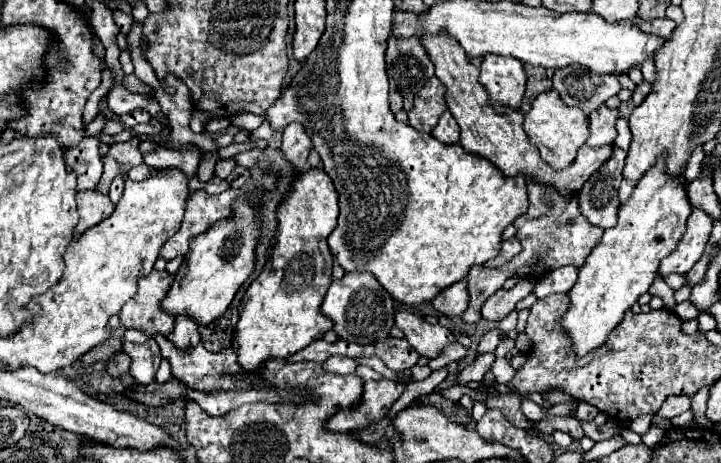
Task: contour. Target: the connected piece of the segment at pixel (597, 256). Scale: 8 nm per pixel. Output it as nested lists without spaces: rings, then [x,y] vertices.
[[[659,160],[637,182],[631,198],[619,208],[617,224],[605,230],[601,242],[579,268],[579,278],[569,290],[571,304],[561,318],[561,328],[571,338],[571,350],[577,358],[587,356],[605,342],[623,314],[649,290],[657,278],[661,258],[677,248],[685,232],[685,220],[691,214],[685,184],[681,176],[667,176],[665,162]]]

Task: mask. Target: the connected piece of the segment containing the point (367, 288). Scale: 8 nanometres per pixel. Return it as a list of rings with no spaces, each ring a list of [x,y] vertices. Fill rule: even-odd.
[[[365,272],[345,274],[341,280],[333,280],[329,292],[321,304],[323,316],[333,320],[333,332],[355,344],[375,344],[389,338],[389,330],[395,326],[395,302],[393,298],[377,284],[375,276]]]

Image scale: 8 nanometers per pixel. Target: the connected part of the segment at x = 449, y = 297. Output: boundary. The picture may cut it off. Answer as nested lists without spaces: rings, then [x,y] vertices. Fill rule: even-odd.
[[[459,280],[453,286],[445,288],[433,302],[433,308],[441,312],[447,318],[457,318],[467,310],[469,304],[469,292],[467,292],[467,280]]]

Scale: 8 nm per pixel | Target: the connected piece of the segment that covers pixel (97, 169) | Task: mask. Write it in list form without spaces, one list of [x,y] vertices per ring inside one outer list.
[[[87,136],[81,140],[77,148],[71,148],[65,152],[67,168],[77,174],[77,188],[79,190],[93,190],[97,186],[97,180],[103,172],[103,160],[99,154],[101,140],[99,136]]]

